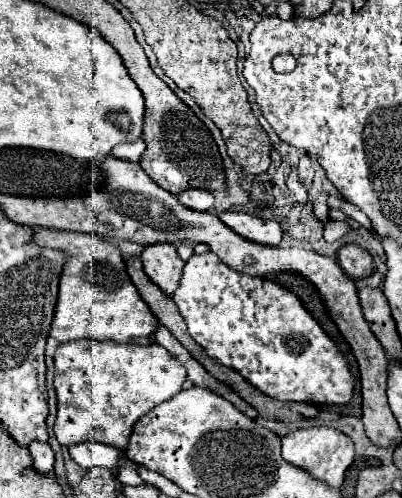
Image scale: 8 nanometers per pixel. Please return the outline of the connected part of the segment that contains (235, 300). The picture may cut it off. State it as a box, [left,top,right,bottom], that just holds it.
[173,254,353,404]

